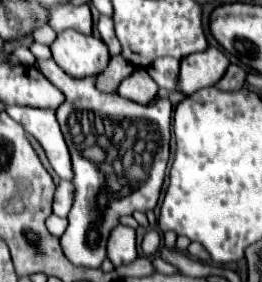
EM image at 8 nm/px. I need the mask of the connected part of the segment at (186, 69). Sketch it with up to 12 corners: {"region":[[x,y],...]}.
{"region":[[213,46],[189,54],[179,90],[189,96],[215,86],[227,56]]}

